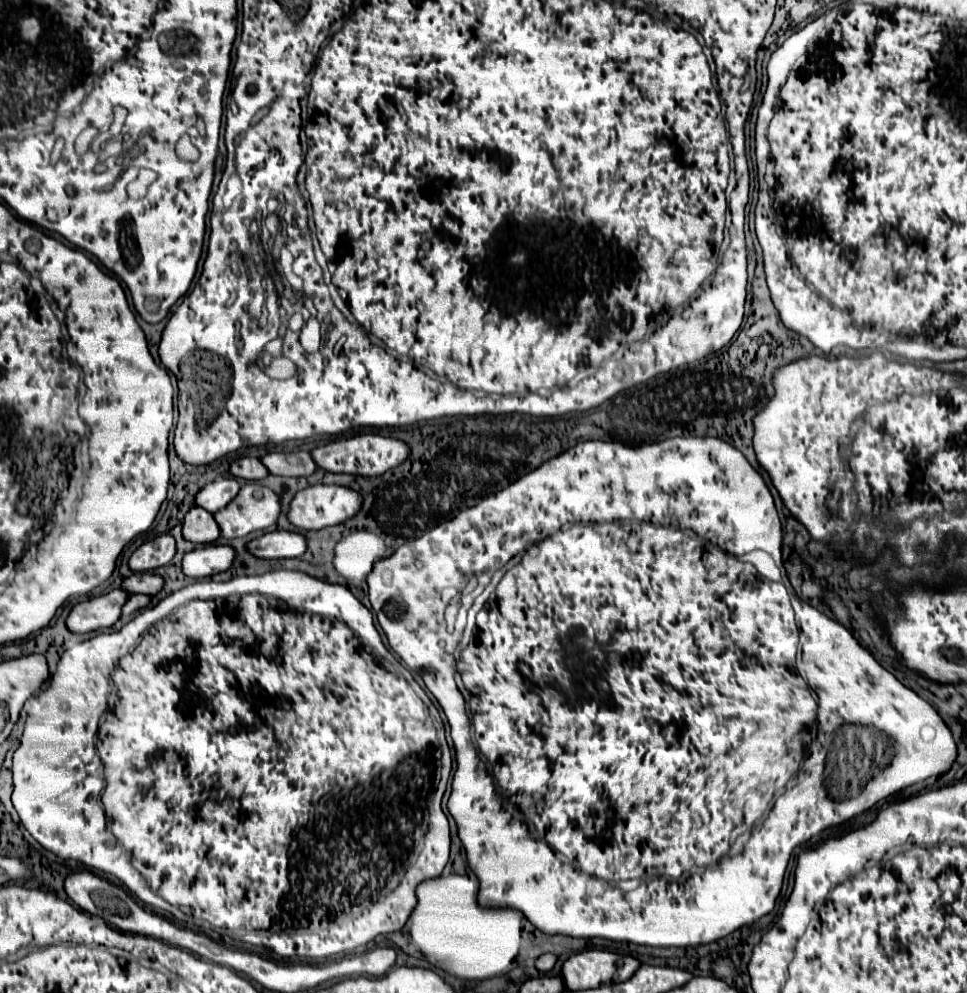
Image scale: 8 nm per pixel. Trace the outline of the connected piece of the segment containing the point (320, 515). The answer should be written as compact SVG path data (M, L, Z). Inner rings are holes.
M314 484L296 492L286 516L296 528L322 530L346 522L360 510L360 506L360 494L350 488Z

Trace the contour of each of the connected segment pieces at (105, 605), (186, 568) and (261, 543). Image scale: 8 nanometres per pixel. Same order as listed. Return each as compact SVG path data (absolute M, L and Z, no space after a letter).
M112 590L110 594L78 602L66 618L66 628L74 634L110 628L120 618L120 610L126 600L128 594L124 590Z
M202 546L190 550L182 560L182 572L190 578L208 578L232 566L234 550L230 546Z
M268 532L246 544L246 550L256 558L298 558L306 552L306 540L298 532Z

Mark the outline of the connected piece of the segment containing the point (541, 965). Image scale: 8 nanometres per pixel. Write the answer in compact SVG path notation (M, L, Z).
M542 954L542 956L538 956L538 958L536 958L536 964L534 964L534 966L536 966L536 970L538 970L538 972L546 974L546 972L550 972L550 970L554 968L556 960L558 960L558 958L556 958L554 954Z

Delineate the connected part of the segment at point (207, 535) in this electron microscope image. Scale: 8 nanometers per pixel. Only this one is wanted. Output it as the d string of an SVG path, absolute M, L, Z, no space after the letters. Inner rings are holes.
M192 506L184 516L182 536L194 544L210 544L220 536L220 528L210 512Z

